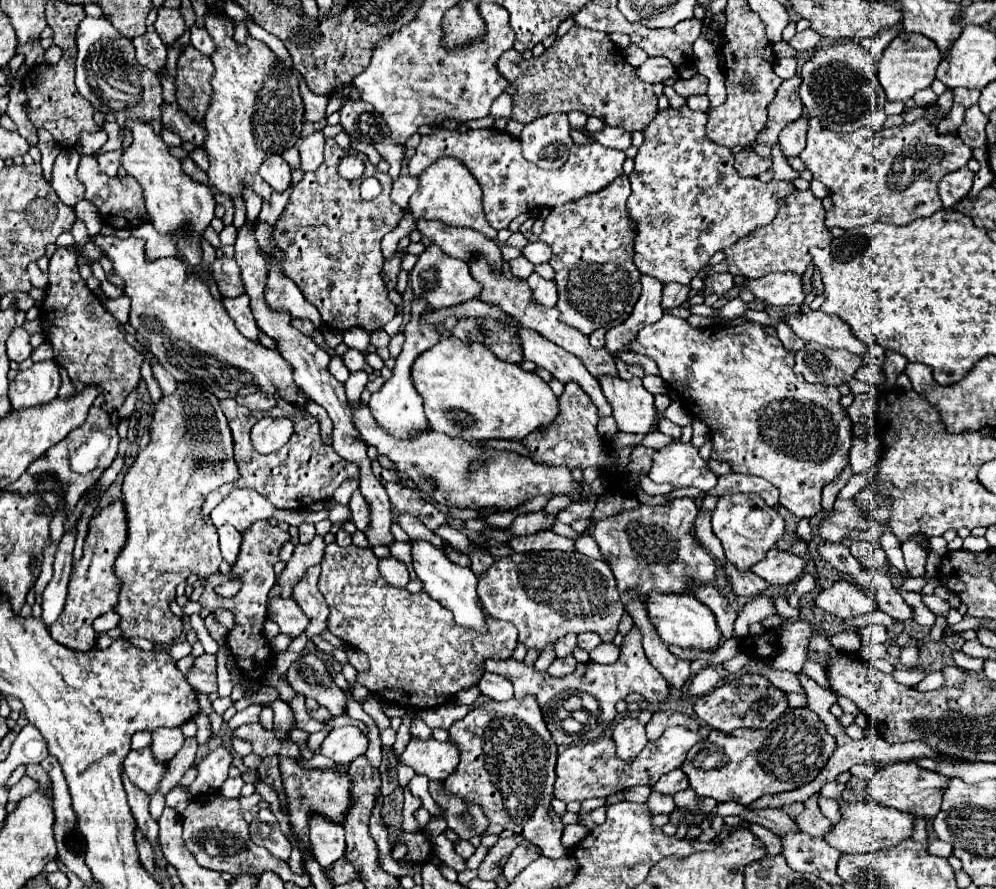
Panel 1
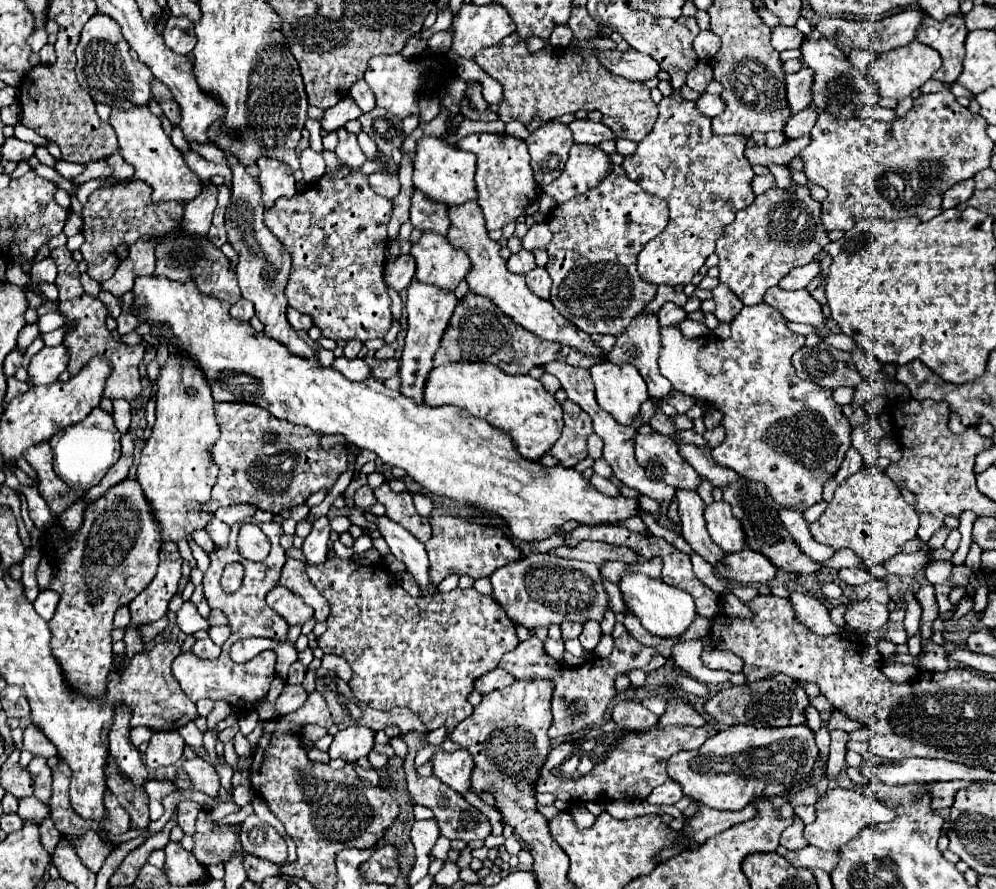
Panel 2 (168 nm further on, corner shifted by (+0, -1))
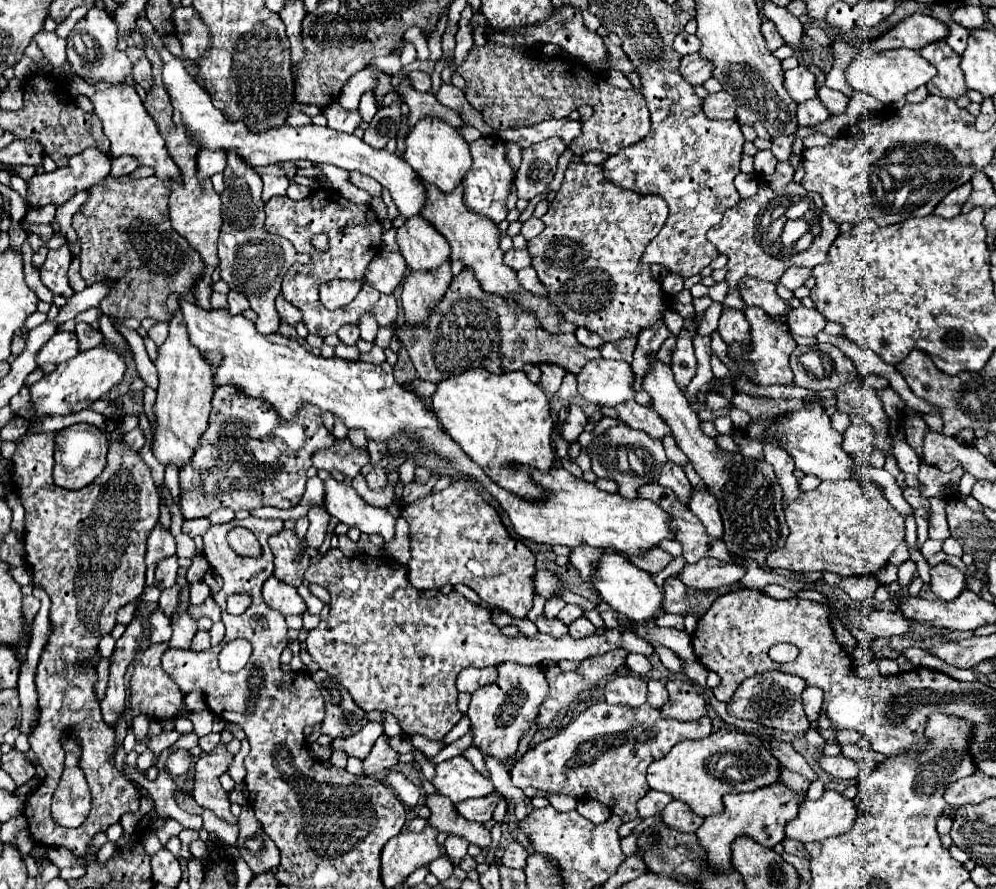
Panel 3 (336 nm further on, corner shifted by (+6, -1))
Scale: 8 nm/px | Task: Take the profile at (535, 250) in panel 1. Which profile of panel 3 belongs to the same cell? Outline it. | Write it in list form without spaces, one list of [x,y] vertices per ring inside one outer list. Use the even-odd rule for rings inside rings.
[[[530,218],[530,220],[526,220],[526,222],[522,224],[522,232],[520,232],[520,234],[522,234],[526,240],[532,240],[532,238],[540,236],[542,230],[544,230],[542,220],[538,220],[538,218]]]

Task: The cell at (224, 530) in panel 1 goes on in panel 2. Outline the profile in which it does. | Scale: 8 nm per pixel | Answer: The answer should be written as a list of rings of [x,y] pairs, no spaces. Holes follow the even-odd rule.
[[[212,520],[212,522],[208,522],[208,528],[206,528],[206,532],[208,532],[208,536],[212,538],[212,542],[214,544],[218,544],[218,546],[224,546],[226,542],[228,542],[228,534],[230,534],[230,528],[224,524],[224,522],[220,522],[220,520]]]

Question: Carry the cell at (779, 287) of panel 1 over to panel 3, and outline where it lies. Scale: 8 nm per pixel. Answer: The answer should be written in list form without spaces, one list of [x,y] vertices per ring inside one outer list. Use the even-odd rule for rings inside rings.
[[[792,266],[788,268],[782,278],[780,278],[780,284],[786,286],[788,290],[796,290],[800,286],[804,286],[804,282],[810,278],[812,274],[812,268],[798,268],[798,266]]]

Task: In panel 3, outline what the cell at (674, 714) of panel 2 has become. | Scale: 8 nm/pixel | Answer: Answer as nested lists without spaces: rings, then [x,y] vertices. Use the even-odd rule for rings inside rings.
[[[672,680],[666,684],[666,688],[668,688],[668,702],[660,708],[662,718],[690,722],[706,716],[706,702],[690,682]]]

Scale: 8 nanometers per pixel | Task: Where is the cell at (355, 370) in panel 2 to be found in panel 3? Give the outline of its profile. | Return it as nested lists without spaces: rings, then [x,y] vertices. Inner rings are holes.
[[[338,344],[336,346],[336,356],[338,358],[344,358],[344,360],[352,360],[352,362],[358,362],[358,356],[360,356],[360,350],[354,346],[354,348],[346,348],[344,344]]]

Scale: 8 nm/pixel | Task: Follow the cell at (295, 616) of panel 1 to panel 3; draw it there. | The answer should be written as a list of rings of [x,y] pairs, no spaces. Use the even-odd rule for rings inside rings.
[[[274,576],[270,580],[266,580],[266,584],[262,586],[262,598],[270,608],[278,610],[284,616],[306,612],[306,604],[300,598],[300,594],[296,592],[296,588],[280,582]]]

